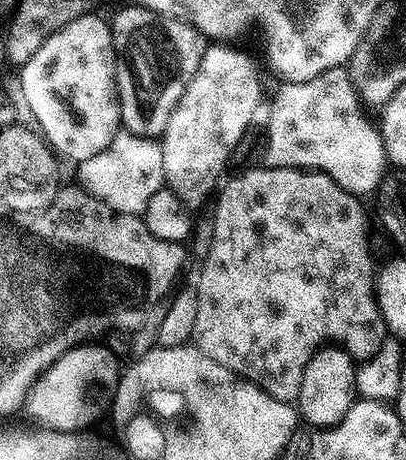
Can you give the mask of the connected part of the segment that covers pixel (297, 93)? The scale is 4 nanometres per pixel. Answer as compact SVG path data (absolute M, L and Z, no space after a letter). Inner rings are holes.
M345 67L324 70L324 74L308 78L308 82L283 83L281 87L270 104L270 117L266 120L265 167L322 172L359 198L365 197L365 192L375 193L388 170L386 147L382 144L382 133L375 121L373 124L365 116L367 113L358 99L358 92L352 86L349 71Z

